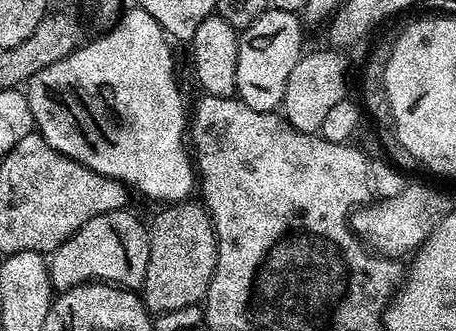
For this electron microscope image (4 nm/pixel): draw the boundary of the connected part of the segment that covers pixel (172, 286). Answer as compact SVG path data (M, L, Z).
M184 200L174 204L167 204L155 218L155 223L150 223L149 233L149 268L145 268L145 280L141 287L143 305L152 315L168 314L186 306L202 303L207 296L207 289L215 271L217 260L217 240L215 239L215 226L211 217L207 215L207 207L199 200Z

